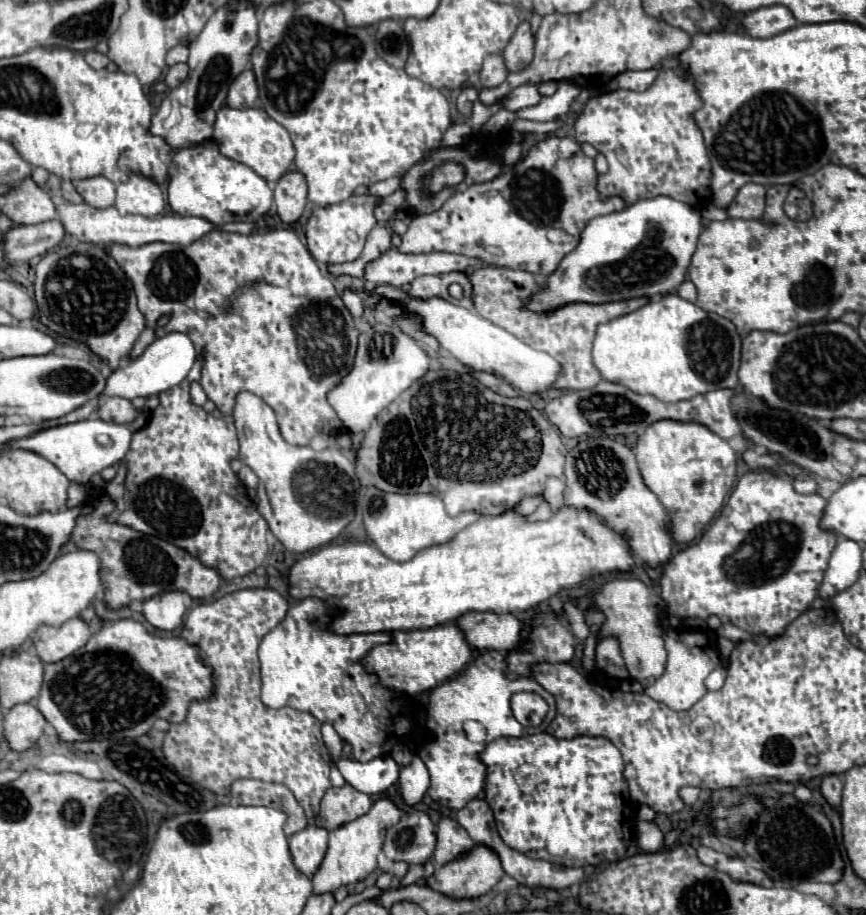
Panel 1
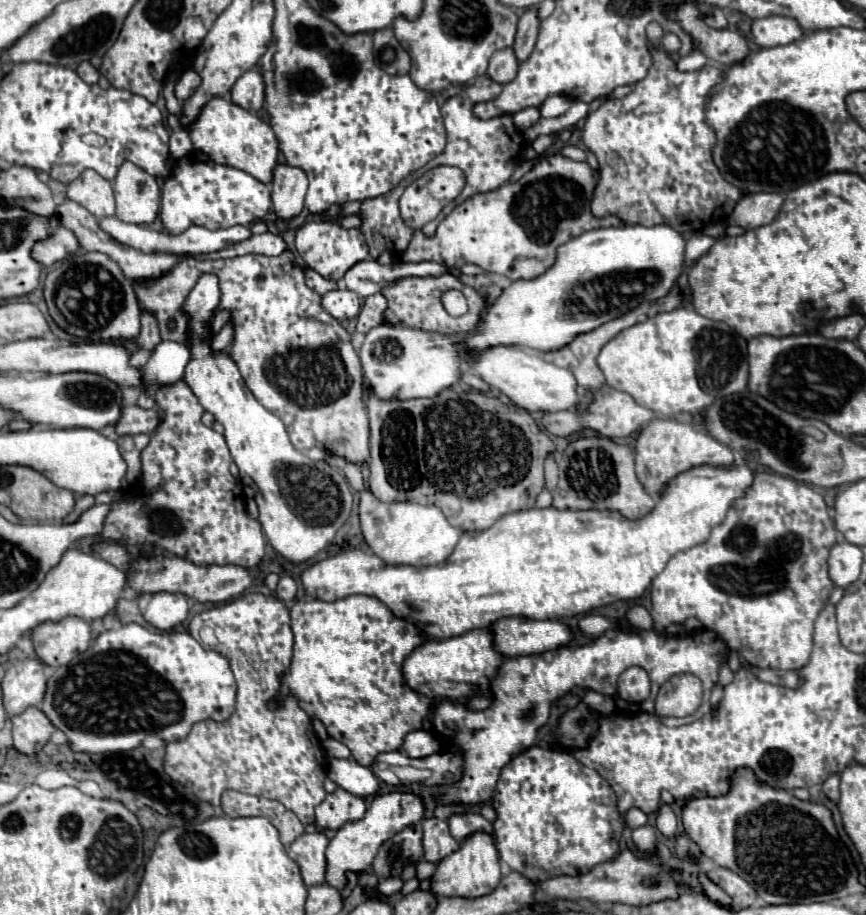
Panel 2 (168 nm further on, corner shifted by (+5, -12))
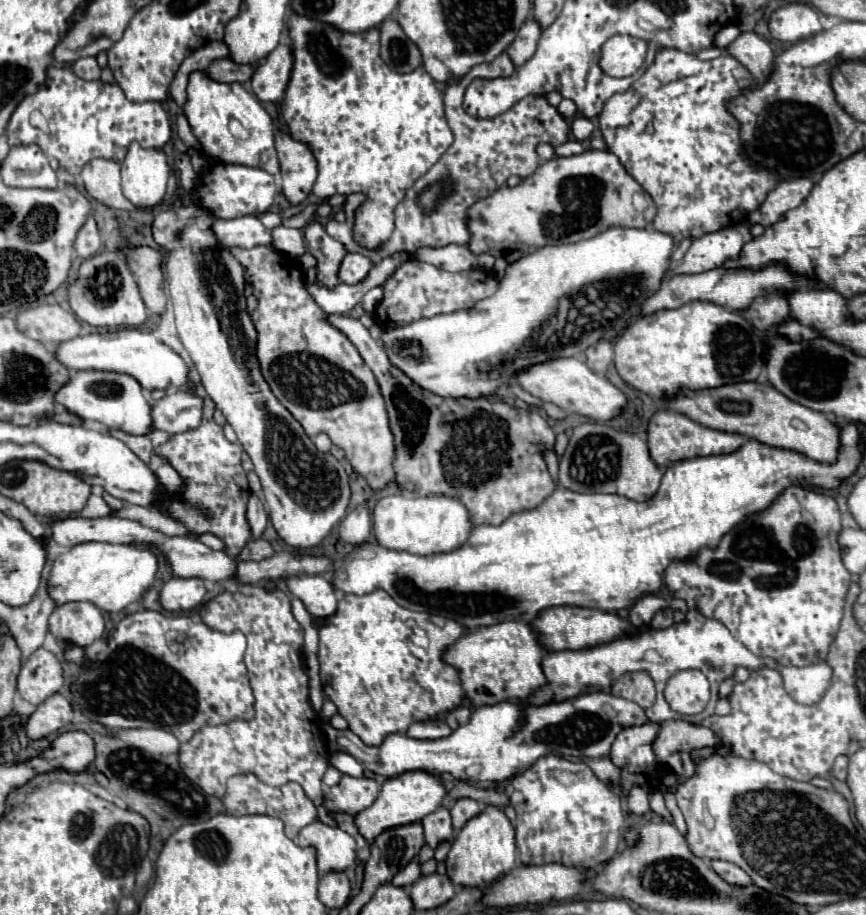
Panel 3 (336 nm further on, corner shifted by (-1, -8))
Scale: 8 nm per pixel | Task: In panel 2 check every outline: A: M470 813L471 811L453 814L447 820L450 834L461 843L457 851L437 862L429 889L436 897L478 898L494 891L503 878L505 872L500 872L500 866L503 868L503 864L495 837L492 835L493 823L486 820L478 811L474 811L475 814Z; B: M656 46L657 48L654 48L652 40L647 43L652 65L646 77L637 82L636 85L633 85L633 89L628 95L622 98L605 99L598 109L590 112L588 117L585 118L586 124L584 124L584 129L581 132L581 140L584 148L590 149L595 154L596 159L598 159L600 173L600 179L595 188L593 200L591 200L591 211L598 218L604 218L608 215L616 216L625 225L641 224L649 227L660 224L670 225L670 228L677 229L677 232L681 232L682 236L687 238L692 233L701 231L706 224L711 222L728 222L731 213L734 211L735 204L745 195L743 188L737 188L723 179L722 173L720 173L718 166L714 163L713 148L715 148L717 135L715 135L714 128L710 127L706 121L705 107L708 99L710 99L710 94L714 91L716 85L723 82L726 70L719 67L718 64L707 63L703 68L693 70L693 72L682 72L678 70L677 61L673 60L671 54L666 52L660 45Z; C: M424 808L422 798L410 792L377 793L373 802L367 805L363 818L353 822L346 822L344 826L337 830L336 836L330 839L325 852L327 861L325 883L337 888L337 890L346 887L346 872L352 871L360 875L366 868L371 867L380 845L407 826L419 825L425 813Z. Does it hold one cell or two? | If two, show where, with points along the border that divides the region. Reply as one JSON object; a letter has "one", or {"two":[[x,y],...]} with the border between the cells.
{"A":{"two":[[491,834],[486,831],[475,831],[461,843]]},"B":"one","C":"one"}

